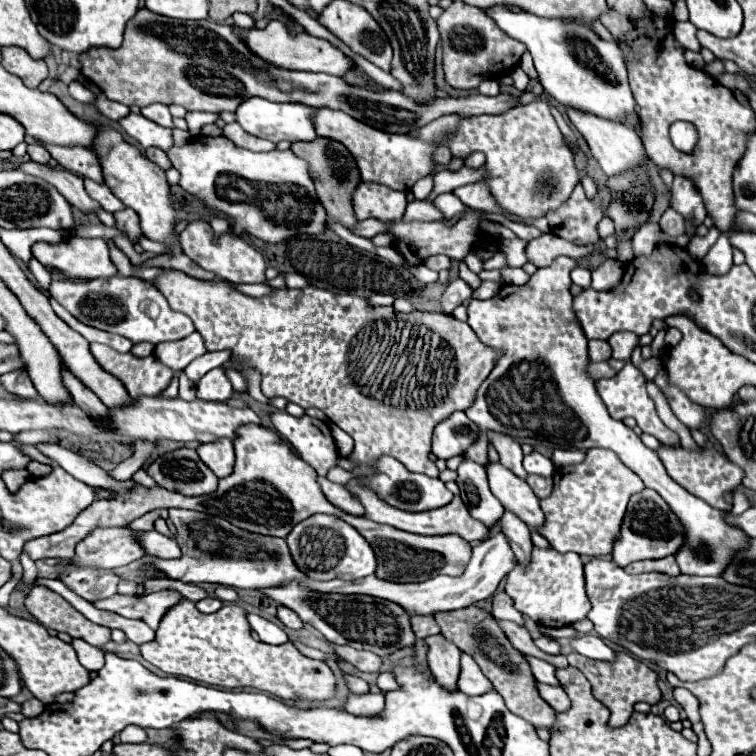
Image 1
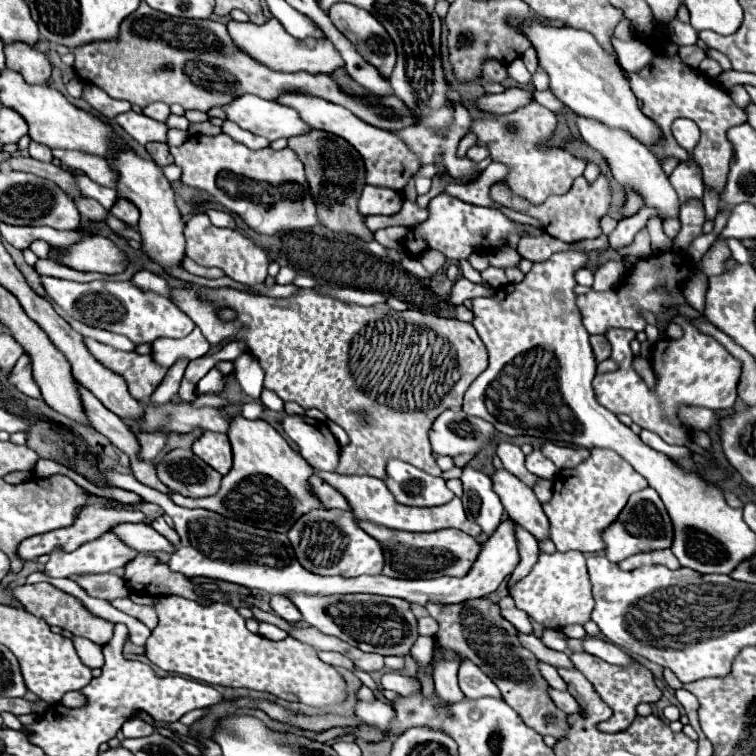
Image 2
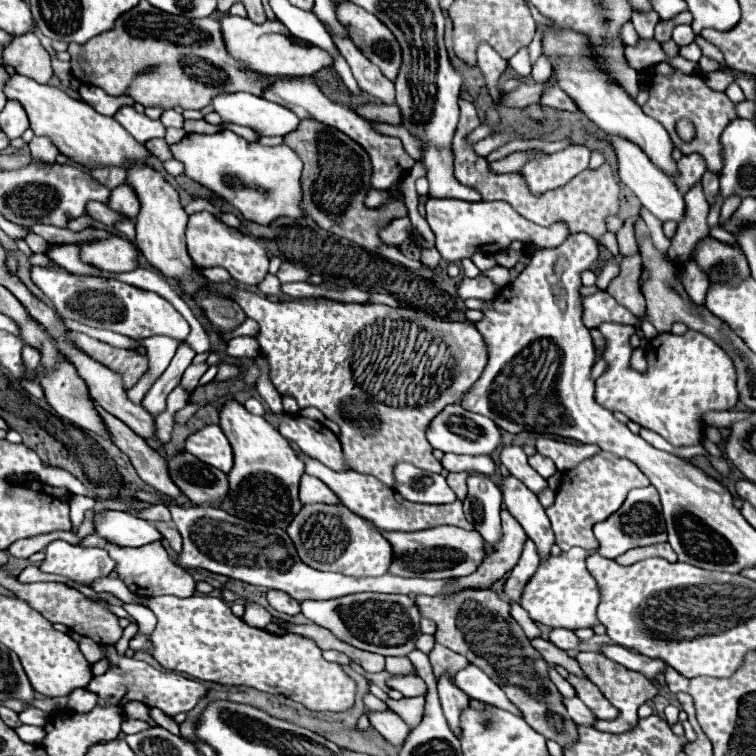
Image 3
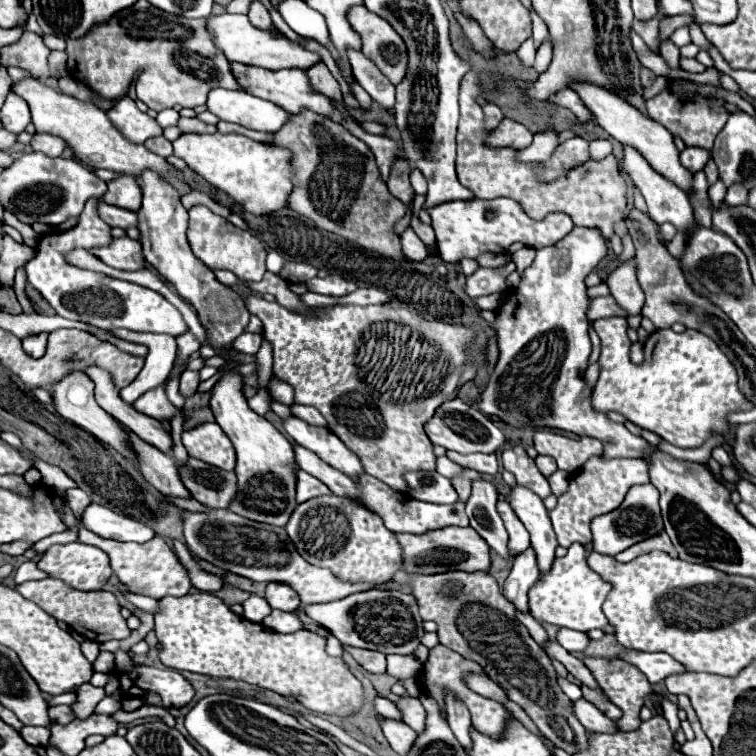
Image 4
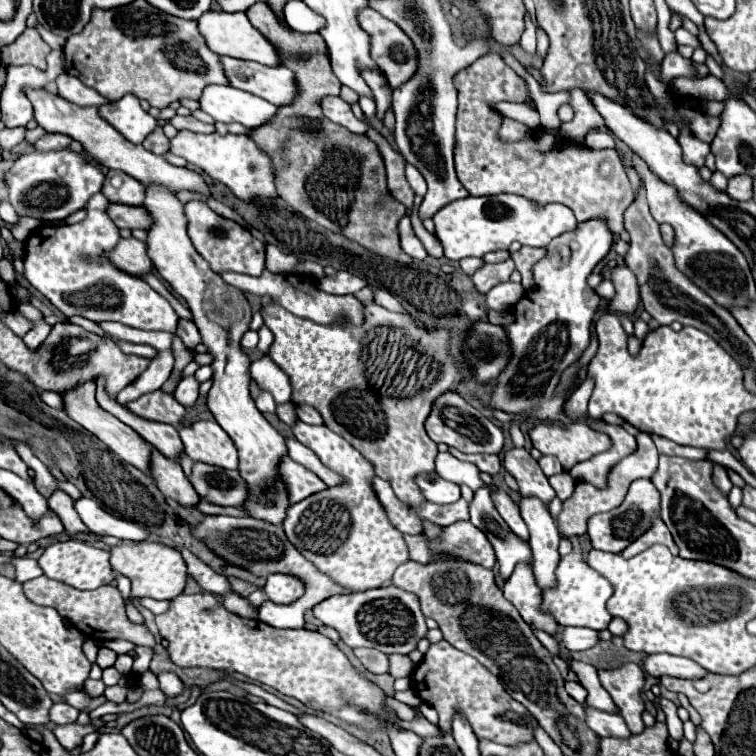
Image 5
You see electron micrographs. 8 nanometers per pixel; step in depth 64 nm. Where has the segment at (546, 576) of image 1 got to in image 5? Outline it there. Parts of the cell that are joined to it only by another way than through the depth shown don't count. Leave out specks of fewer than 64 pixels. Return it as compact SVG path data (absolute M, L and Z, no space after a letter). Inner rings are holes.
M574 538L574 552L568 556L562 556L558 570L556 570L556 578L558 578L558 586L554 590L544 590L542 592L542 608L552 612L556 622L560 626L588 626L588 628L596 628L596 630L604 630L612 616L608 616L606 610L606 600L612 596L612 586L608 584L608 580L604 580L596 570L592 570L580 550L578 540Z

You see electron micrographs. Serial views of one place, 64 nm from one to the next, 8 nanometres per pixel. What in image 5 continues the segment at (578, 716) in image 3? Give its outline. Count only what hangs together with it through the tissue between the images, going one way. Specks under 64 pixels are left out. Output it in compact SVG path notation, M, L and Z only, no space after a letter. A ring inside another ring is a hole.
M584 704L586 708L586 722L588 726L602 738L606 736L612 736L612 738L628 738L630 732L628 732L628 726L624 724L624 718L618 714L606 714L606 712L598 712L598 710L592 710Z

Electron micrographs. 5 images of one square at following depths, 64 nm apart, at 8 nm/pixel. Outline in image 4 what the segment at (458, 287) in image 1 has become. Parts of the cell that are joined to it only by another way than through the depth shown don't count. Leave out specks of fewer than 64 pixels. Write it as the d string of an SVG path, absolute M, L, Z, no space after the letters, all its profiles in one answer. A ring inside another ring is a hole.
M508 262L500 268L478 268L466 280L466 294L472 298L486 296L490 292L500 292L506 288L506 278L516 270L513 262Z

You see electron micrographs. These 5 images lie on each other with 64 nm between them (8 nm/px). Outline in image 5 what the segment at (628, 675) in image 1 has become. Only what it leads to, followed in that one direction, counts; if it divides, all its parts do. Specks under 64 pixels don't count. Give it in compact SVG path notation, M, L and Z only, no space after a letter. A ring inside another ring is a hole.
M624 664L616 670L598 670L602 686L612 696L614 704L620 708L632 734L640 734L646 726L642 722L644 700L640 690L644 686L644 672L636 664Z

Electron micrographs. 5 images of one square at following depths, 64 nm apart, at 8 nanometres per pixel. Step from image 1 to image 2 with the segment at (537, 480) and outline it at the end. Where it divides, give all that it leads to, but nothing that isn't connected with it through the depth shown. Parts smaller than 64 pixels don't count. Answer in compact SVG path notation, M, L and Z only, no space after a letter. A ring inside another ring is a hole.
M540 480L540 482L534 486L534 494L538 496L538 500L540 500L542 504L546 504L546 500L552 498L552 482Z

